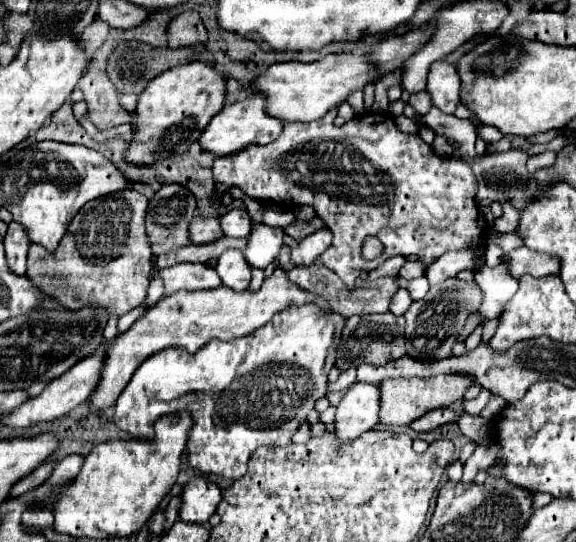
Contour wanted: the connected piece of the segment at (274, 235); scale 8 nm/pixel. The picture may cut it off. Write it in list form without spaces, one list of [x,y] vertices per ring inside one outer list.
[[[255,224],[249,236],[245,258],[251,266],[267,268],[279,256],[281,246],[283,246],[283,228]]]

